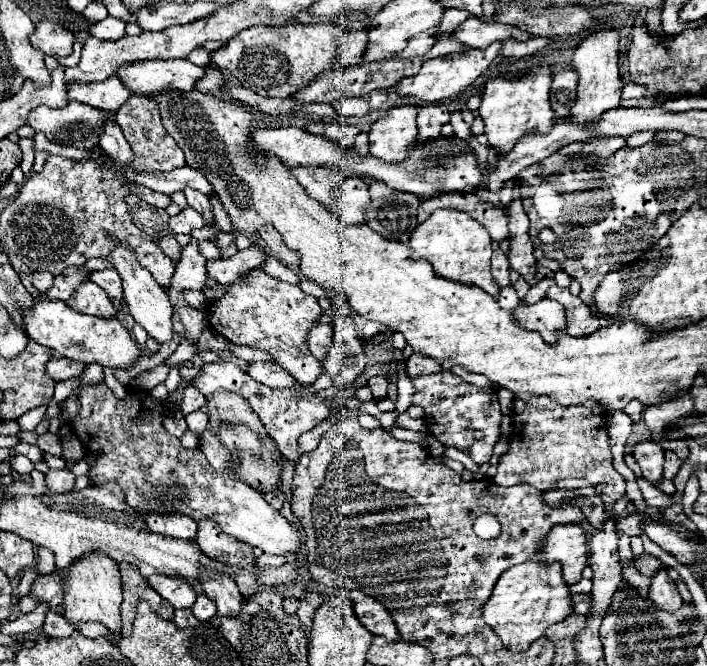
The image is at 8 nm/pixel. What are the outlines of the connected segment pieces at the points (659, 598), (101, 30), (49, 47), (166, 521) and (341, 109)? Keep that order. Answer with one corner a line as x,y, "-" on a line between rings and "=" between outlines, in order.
661,570
655,578
651,578
651,588
649,588
649,598
657,608
669,614
677,614
683,608
683,600
677,592
677,586
669,578
665,570
=
107,16
105,20
101,20
95,26
91,26
89,32
95,38
101,38
101,40
119,40
121,36
125,36
125,22
119,20
119,18
=
41,20
35,26
35,32
29,36
31,44
49,54
49,56
69,56
71,54
71,46
75,42
75,32
67,30
63,24
55,22
55,20
=
145,516
145,522
151,532
171,536
171,538
183,538
189,542
195,542
197,538
197,522
189,516
=
353,96
347,100
337,100
337,104
333,104
333,108
343,116
365,116
371,110
367,100
359,98
359,96

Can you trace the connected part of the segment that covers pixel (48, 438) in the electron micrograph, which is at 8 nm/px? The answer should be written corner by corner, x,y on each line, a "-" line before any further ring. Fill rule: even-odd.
50,432
39,435
36,443
42,452
49,453
56,457
62,456
63,449
61,441
56,435

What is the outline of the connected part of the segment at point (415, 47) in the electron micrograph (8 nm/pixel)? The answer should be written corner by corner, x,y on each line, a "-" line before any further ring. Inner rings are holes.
431,30
431,32
425,32
425,34
421,34
421,36
413,36
413,40
409,40
409,44
405,46
405,50
401,50
401,54
397,54
397,56
399,56
399,58
405,56
405,60
407,60
407,58
413,58
413,56
425,54
425,52
435,44
435,40
433,40
435,34
437,34
437,32

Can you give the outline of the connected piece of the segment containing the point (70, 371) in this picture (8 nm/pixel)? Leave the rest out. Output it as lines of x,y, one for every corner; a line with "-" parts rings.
51,358
47,364
47,374
55,380
55,382
63,382
63,380
69,380
73,376
79,376
85,368
85,364
77,364
73,360
57,360
57,358

